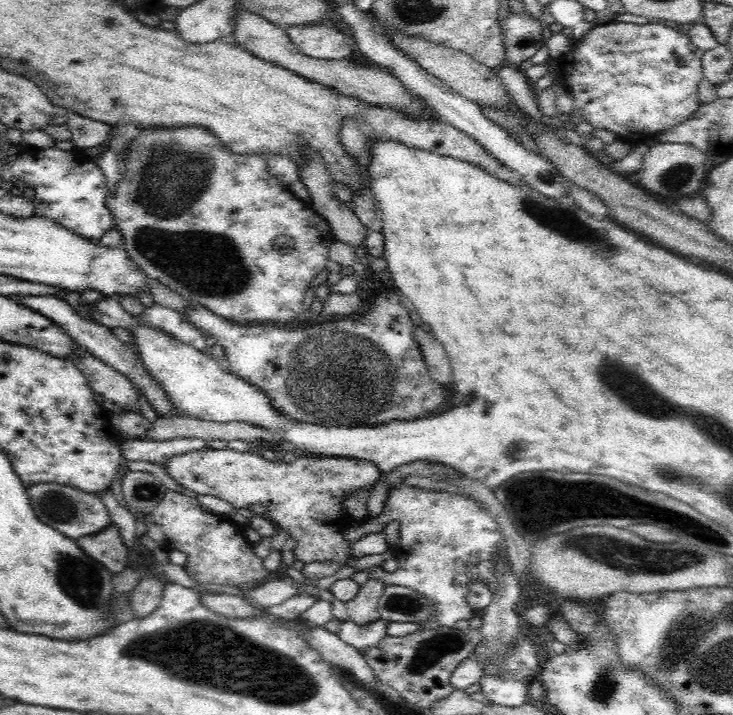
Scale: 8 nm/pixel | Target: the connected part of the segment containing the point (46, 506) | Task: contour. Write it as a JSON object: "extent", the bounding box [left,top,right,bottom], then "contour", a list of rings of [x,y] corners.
{"extent":[27,482,112,540],"contour":[[[54,482],[28,486],[27,493],[36,516],[44,524],[52,526],[72,540],[96,534],[112,524],[108,509],[97,493],[84,492],[78,488]]]}

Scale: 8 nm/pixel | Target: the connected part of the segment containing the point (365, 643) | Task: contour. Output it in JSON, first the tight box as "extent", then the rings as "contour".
{"extent":[337,618,392,653],"contour":[[[381,618],[366,625],[348,620],[341,622],[337,635],[363,653],[368,648],[374,648],[386,636],[388,628],[392,628],[392,624]]]}

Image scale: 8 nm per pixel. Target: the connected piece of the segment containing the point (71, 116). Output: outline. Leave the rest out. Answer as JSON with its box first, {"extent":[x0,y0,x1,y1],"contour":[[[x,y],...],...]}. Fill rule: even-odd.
{"extent":[65,110,112,148],"contour":[[[68,110],[65,125],[70,129],[74,148],[90,148],[104,142],[112,131],[110,124],[86,118]]]}

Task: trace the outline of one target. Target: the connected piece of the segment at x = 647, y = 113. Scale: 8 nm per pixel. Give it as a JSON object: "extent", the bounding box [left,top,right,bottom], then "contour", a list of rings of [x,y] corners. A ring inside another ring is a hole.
{"extent":[561,20,705,139],"contour":[[[612,20],[603,24],[592,26],[588,36],[582,40],[573,40],[574,52],[572,53],[572,72],[566,74],[566,80],[561,80],[561,83],[566,87],[566,90],[573,96],[575,114],[581,116],[583,120],[594,125],[594,128],[600,130],[611,130],[618,135],[618,139],[622,138],[644,138],[644,134],[655,134],[671,126],[676,126],[686,119],[690,118],[697,112],[702,104],[698,100],[698,84],[705,78],[701,65],[701,58],[704,52],[700,50],[687,34],[679,32],[679,27],[671,23],[652,23],[634,24]],[[678,58],[683,58],[684,62],[678,62]]]}

